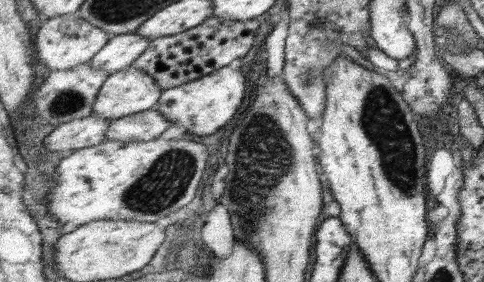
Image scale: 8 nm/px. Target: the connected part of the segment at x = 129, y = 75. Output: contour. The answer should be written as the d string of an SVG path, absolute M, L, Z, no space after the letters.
M133 66L111 74L101 90L93 114L110 120L150 110L158 105L164 93L155 76Z

